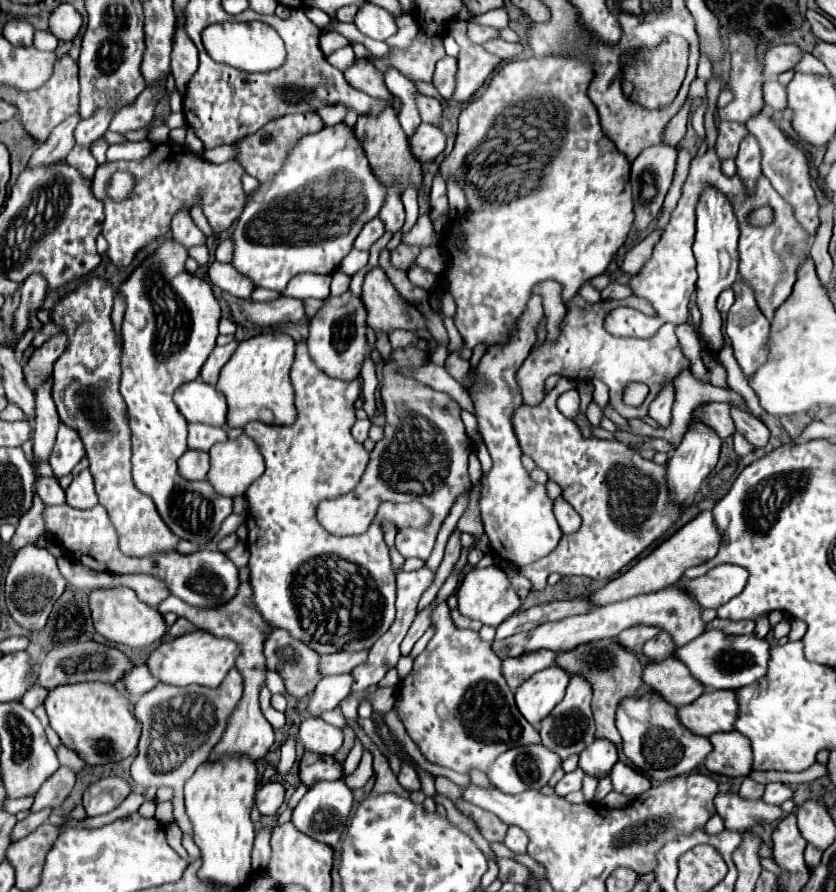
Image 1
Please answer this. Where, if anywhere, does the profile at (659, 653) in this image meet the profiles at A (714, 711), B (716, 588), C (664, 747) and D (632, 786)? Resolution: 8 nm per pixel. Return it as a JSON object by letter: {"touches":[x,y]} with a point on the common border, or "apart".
{"A":"apart","B":"apart","C":"apart","D":"apart"}

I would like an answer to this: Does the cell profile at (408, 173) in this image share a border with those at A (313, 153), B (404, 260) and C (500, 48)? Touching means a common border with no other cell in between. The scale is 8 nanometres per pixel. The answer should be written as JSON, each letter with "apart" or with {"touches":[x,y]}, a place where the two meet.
{"A":{"touches":[364,151]},"B":"apart","C":"apart"}

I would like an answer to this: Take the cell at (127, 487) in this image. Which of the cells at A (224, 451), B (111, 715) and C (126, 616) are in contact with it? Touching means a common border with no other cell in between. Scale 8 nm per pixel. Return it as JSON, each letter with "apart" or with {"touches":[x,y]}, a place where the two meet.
{"A":"apart","B":"apart","C":"apart"}

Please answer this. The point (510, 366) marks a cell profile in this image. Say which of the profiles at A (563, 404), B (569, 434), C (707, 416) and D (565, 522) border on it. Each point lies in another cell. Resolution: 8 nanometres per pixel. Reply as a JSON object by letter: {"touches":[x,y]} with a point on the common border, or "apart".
{"A":"apart","B":{"touches":[514,429]},"C":"apart","D":{"touches":[556,518]}}

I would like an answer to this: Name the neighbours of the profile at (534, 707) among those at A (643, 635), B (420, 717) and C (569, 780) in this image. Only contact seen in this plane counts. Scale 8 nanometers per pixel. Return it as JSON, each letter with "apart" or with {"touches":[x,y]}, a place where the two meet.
{"A":"apart","B":{"touches":[522,714]},"C":"apart"}

